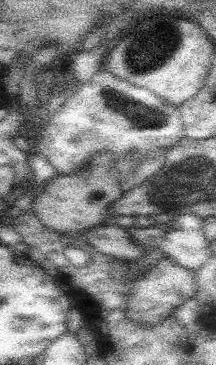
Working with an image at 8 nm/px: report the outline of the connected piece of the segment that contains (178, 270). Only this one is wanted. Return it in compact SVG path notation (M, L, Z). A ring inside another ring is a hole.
M167 257L159 259L143 276L135 279L127 300L127 319L149 327L157 326L194 294L195 270L187 270Z

